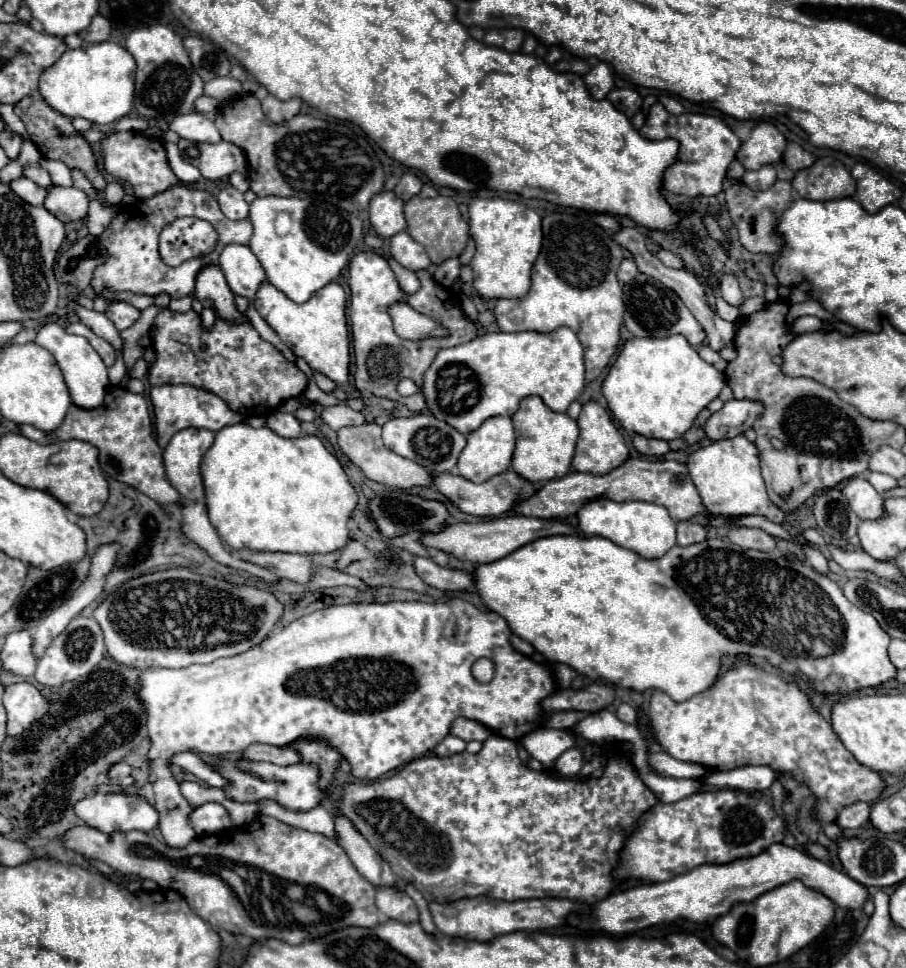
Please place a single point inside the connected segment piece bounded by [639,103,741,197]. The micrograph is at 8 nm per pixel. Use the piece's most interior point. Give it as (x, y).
(707, 146)

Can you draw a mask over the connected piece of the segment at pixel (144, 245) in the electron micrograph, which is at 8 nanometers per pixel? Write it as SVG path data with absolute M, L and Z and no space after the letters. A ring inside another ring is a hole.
M187 185L171 187L147 201L135 201L133 205L123 207L119 211L119 215L111 221L111 225L101 233L99 241L105 245L109 257L107 257L105 265L99 265L95 269L91 287L95 289L95 293L109 287L113 291L133 291L139 295L141 293L145 293L145 295L169 293L173 299L193 295L195 293L195 277L197 277L199 269L207 263L217 265L219 253L225 245L229 245L229 243L247 245L251 239L251 233L253 233L251 221L249 219L241 219L241 221L227 219L221 213L217 199L211 193L189 189ZM179 217L197 217L197 219L209 221L213 225L213 229L217 231L219 241L211 253L193 257L193 259L181 263L179 267L169 267L159 257L159 233L165 225L169 225L171 221L175 221Z

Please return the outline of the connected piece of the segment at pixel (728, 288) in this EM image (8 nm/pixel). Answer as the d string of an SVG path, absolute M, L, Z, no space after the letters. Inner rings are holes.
M725 273L721 277L721 293L723 293L725 301L731 303L731 305L741 305L745 301L745 297L743 297L743 293L739 289L739 283L737 283L737 277L735 275Z

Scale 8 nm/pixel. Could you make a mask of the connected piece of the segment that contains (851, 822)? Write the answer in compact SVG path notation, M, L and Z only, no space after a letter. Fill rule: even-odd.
M858 801L848 807L837 817L836 823L841 828L857 829L869 820L870 805L868 803Z

